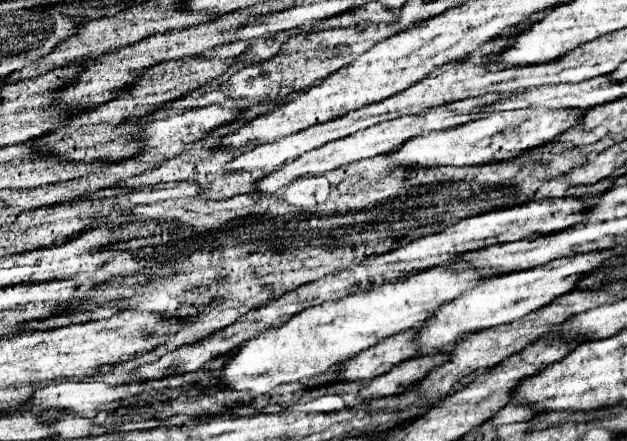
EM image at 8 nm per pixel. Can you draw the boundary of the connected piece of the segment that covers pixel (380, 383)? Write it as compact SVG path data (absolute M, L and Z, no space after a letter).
M436 352L436 356L422 356L422 358L402 362L400 366L396 366L388 374L382 374L382 376L374 378L372 384L362 388L360 396L382 398L382 396L400 394L406 388L410 388L410 374L414 376L414 380L418 380L418 374L428 372L428 368L434 368L436 364L442 364L444 360L448 360L448 354L446 352Z

